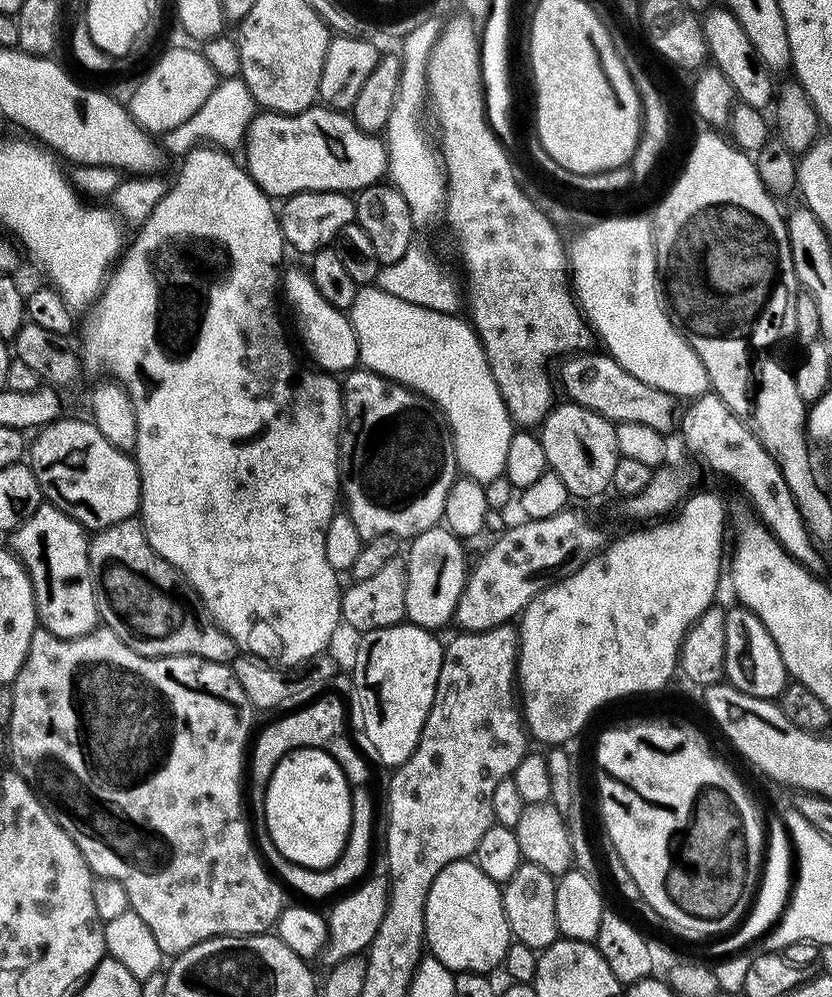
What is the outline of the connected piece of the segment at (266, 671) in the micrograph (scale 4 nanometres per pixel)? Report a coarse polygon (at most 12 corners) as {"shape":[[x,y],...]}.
{"shape":[[240,654],[230,667],[253,709],[311,704],[338,673],[335,658],[293,668]]}

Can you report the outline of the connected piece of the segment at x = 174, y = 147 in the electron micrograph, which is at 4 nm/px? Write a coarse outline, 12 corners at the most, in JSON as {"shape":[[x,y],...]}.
{"shape":[[241,77],[221,79],[163,147],[243,145],[257,102]]}

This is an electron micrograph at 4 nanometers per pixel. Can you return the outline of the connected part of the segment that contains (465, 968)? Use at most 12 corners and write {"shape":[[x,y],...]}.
{"shape":[[447,864],[424,907],[427,951],[492,974],[513,943],[502,888]]}

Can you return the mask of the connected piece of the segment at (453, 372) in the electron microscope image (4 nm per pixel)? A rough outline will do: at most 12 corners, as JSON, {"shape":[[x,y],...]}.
{"shape":[[357,287],[360,364],[442,413],[457,469],[502,476],[514,425],[460,314]]}

